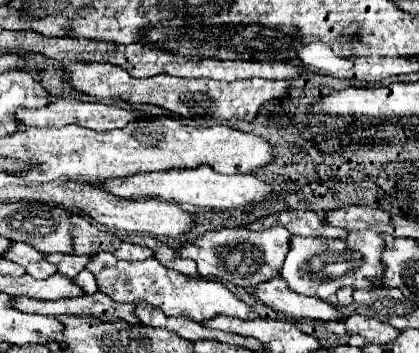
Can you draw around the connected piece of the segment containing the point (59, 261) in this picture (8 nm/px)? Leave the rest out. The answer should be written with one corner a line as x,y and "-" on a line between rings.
53,253
47,255
47,261
53,263
57,267
57,273
67,275
67,277
75,277
79,271
85,269
89,257
87,255
65,255
65,253

